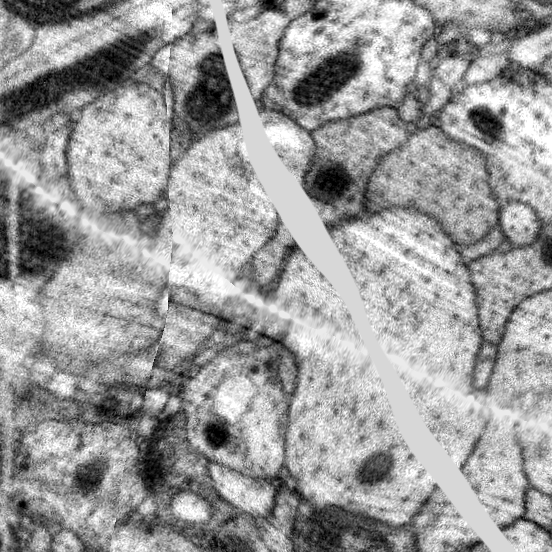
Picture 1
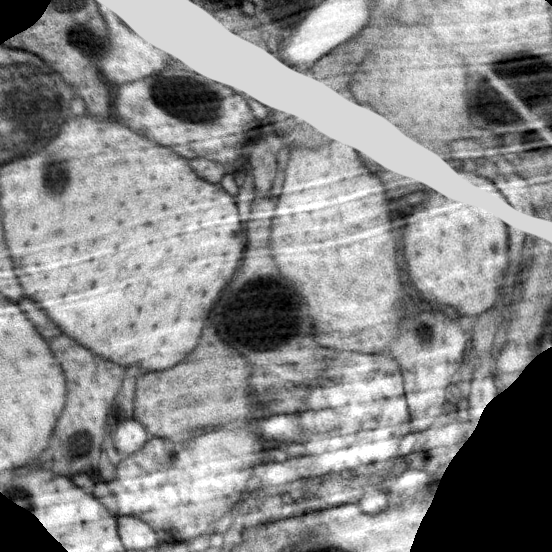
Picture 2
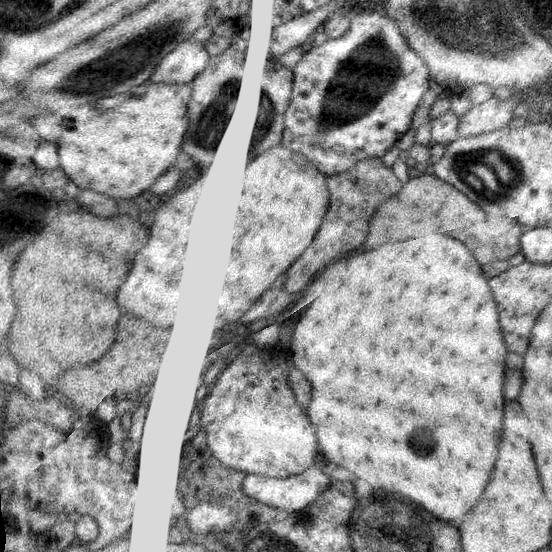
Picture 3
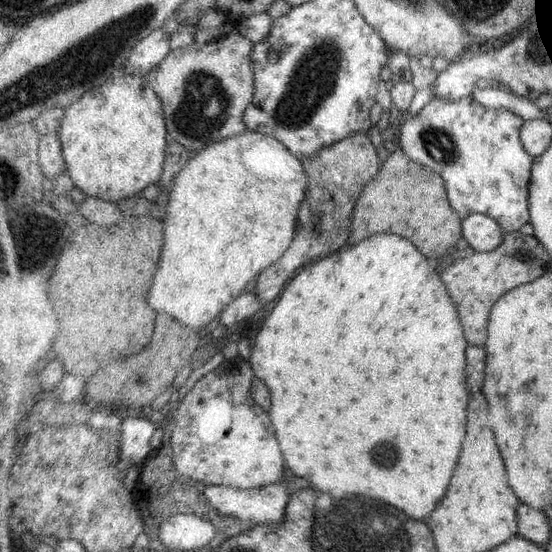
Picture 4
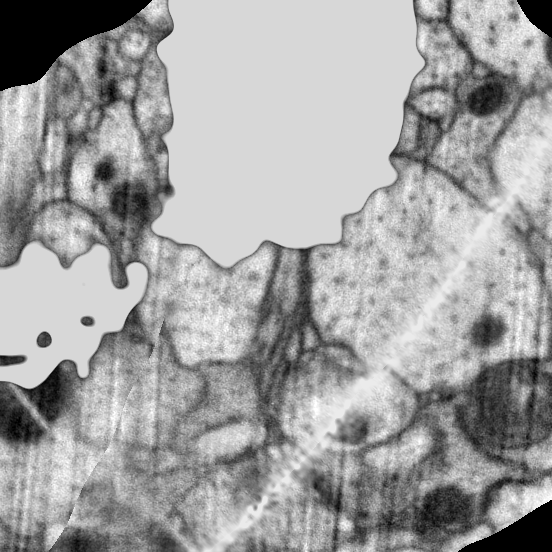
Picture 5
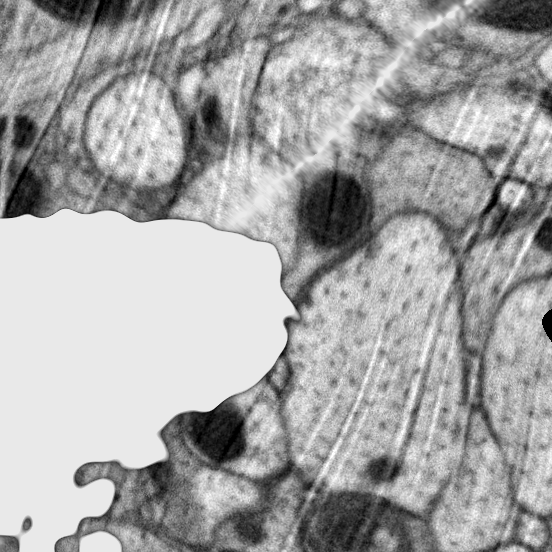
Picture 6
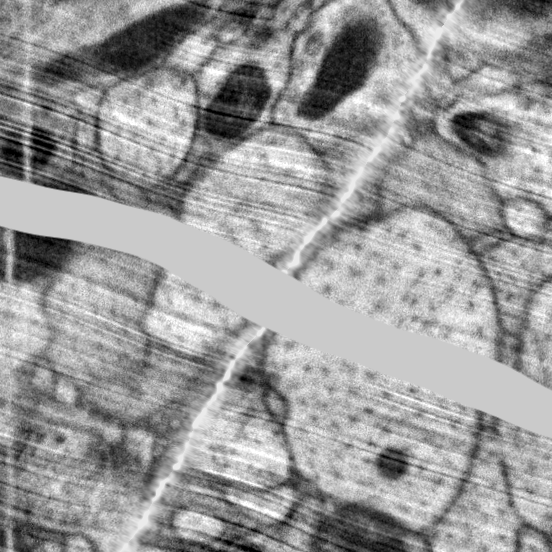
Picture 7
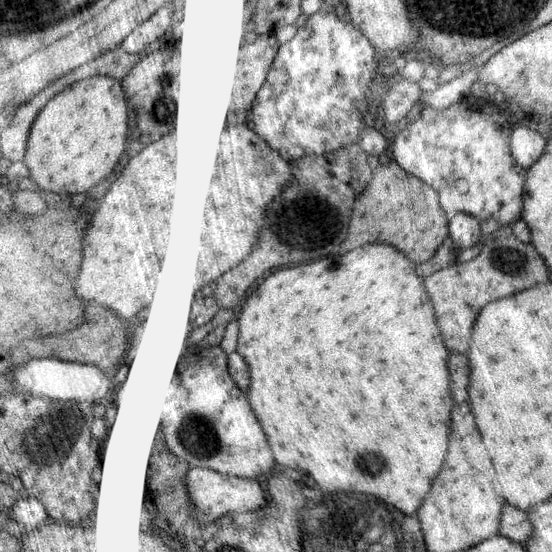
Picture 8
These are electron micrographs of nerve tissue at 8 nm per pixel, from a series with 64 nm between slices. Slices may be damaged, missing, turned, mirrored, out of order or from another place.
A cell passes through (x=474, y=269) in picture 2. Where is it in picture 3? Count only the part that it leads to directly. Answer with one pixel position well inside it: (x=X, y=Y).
(x=121, y=141)

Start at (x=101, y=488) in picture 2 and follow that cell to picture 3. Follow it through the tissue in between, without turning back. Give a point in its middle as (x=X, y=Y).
(x=526, y=289)

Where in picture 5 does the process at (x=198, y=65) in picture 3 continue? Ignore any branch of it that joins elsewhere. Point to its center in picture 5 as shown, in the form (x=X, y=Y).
(x=54, y=150)

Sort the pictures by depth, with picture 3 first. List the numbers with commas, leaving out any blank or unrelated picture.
3, 7, 4, 1, 5, 8, 6, 2

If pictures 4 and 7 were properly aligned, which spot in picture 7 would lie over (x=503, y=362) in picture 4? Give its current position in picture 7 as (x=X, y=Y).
(x=533, y=353)

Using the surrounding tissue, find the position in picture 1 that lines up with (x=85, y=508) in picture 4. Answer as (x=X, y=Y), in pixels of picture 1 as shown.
(x=87, y=503)

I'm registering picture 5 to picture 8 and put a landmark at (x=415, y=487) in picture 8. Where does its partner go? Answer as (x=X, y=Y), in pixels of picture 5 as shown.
(x=534, y=332)

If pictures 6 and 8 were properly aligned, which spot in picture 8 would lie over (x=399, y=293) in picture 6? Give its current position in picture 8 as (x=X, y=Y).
(x=359, y=298)

